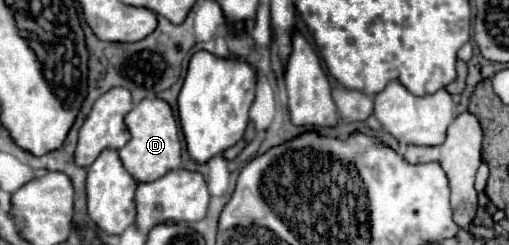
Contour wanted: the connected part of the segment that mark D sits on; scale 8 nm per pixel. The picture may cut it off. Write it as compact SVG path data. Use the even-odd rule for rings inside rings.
M158 97L144 99L126 115L126 127L130 131L130 141L118 151L124 167L138 183L150 183L160 179L164 173L172 169L180 169L182 165L182 145L178 137L178 125L172 115L172 109L166 101Z

